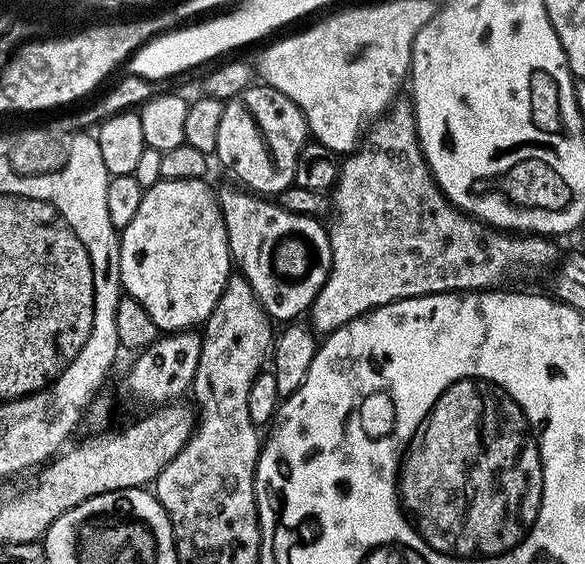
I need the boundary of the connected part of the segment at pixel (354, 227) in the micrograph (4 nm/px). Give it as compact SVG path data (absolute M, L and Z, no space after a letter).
M407 102L392 104L382 118L370 125L365 143L342 161L329 199L333 209L329 223L331 274L309 309L310 327L319 334L333 333L374 308L405 298L438 292L499 290L530 273L545 271L550 264L558 265L561 260L554 239L492 230L447 201L419 148L415 110Z

